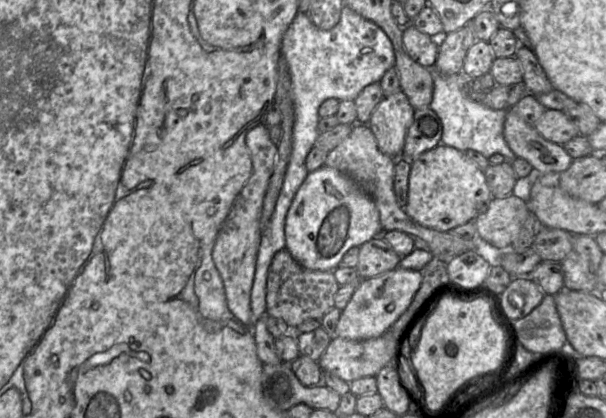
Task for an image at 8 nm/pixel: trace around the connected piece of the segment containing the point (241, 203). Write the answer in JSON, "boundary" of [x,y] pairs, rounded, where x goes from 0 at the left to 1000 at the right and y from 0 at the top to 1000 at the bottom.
{"boundary":[[[427,297],[408,318],[406,349],[414,376],[414,419],[361,550],[350,598],[350,620],[366,667],[378,742],[403,778],[414,778],[417,789],[413,725],[432,562],[429,522],[437,462],[452,407],[457,349],[446,335],[437,297]]]}

